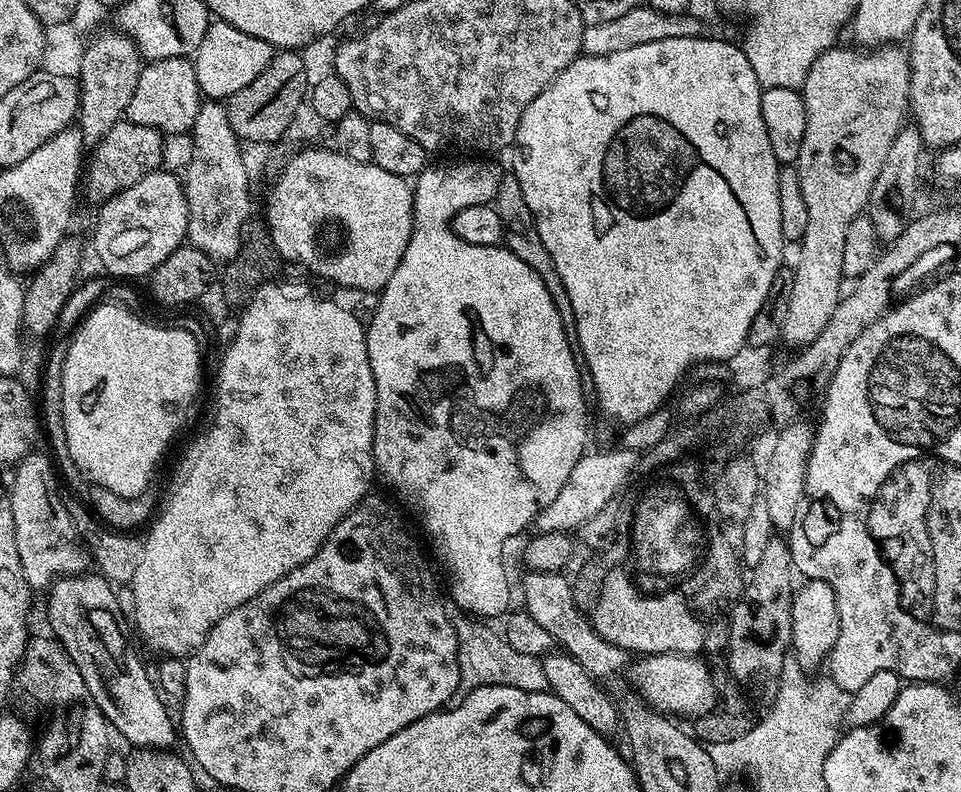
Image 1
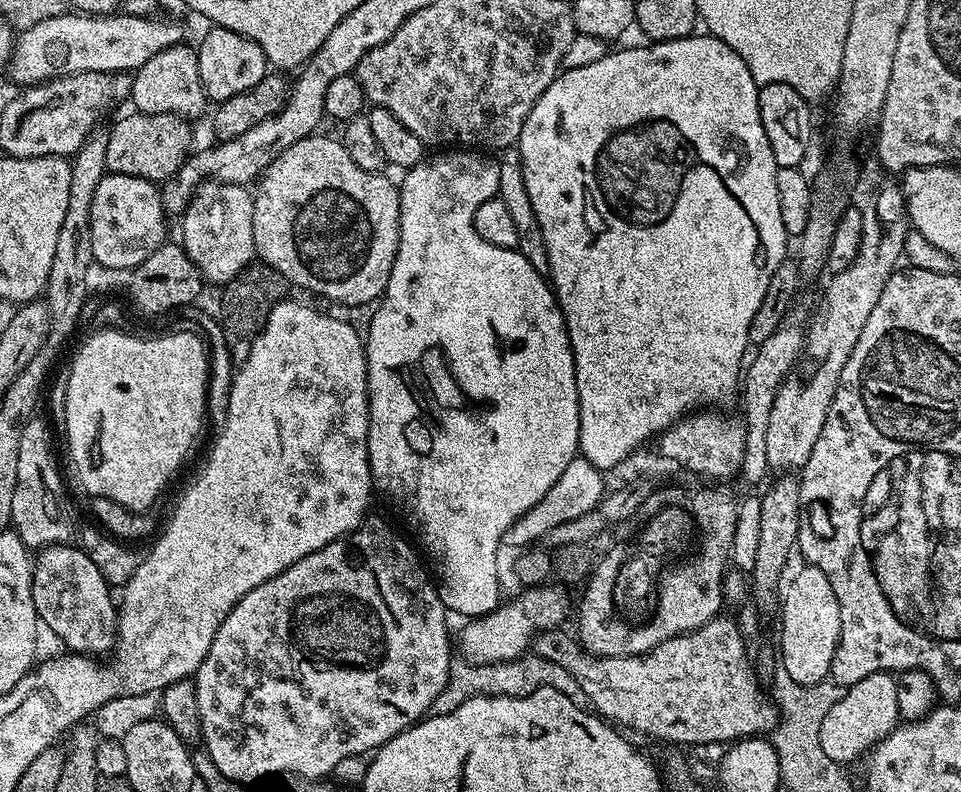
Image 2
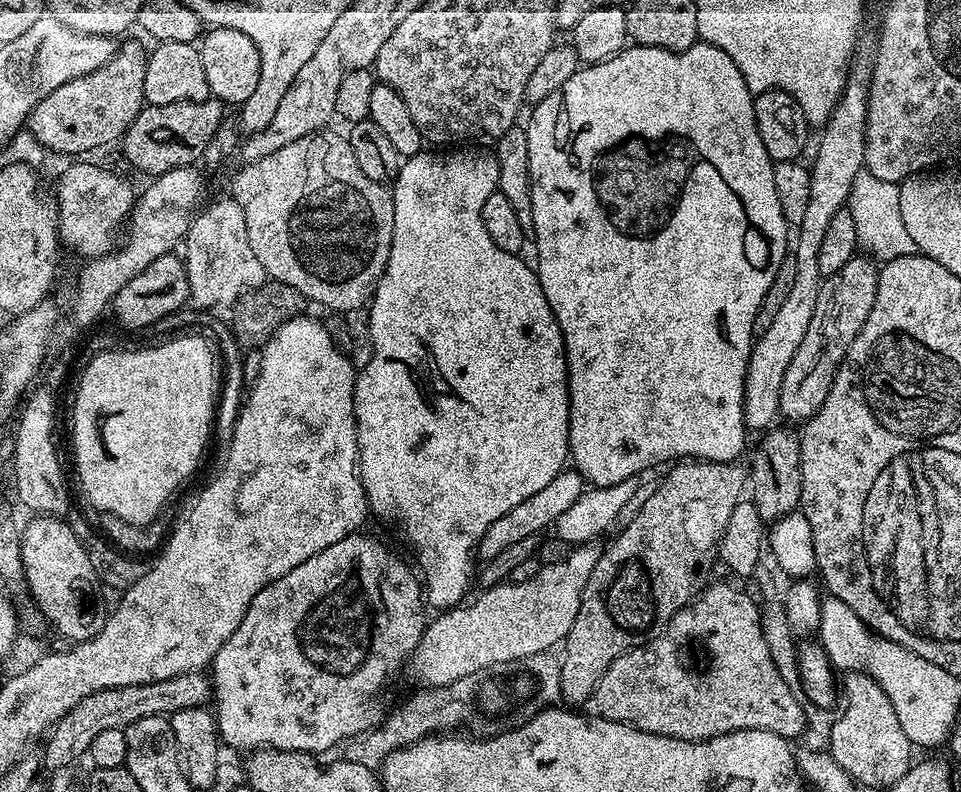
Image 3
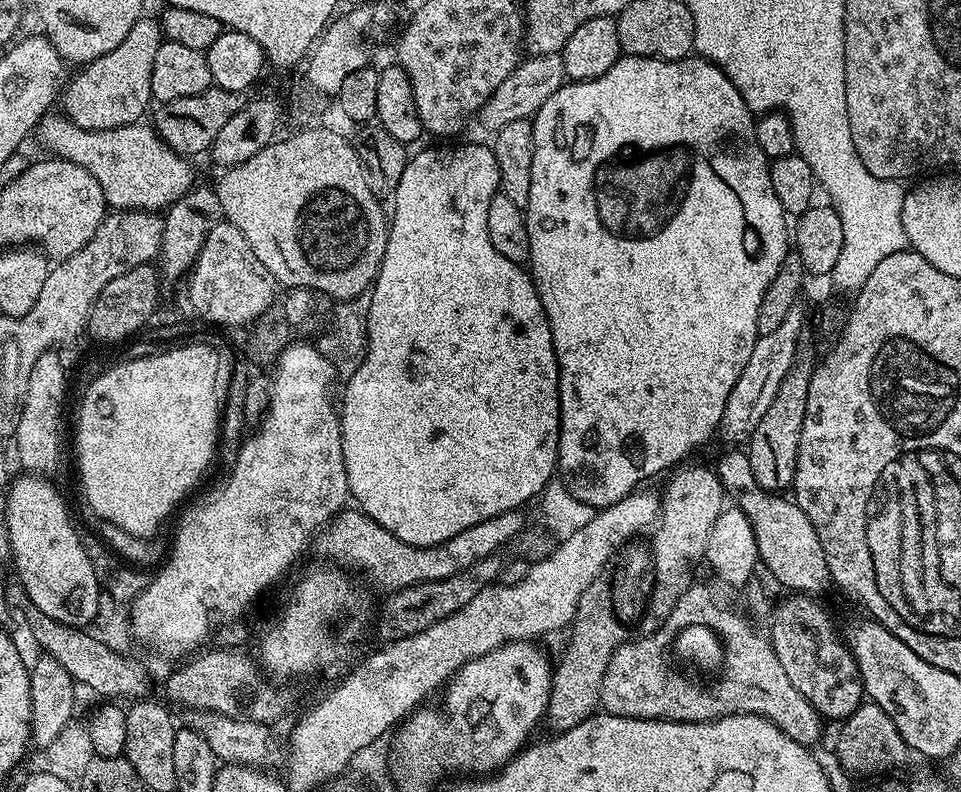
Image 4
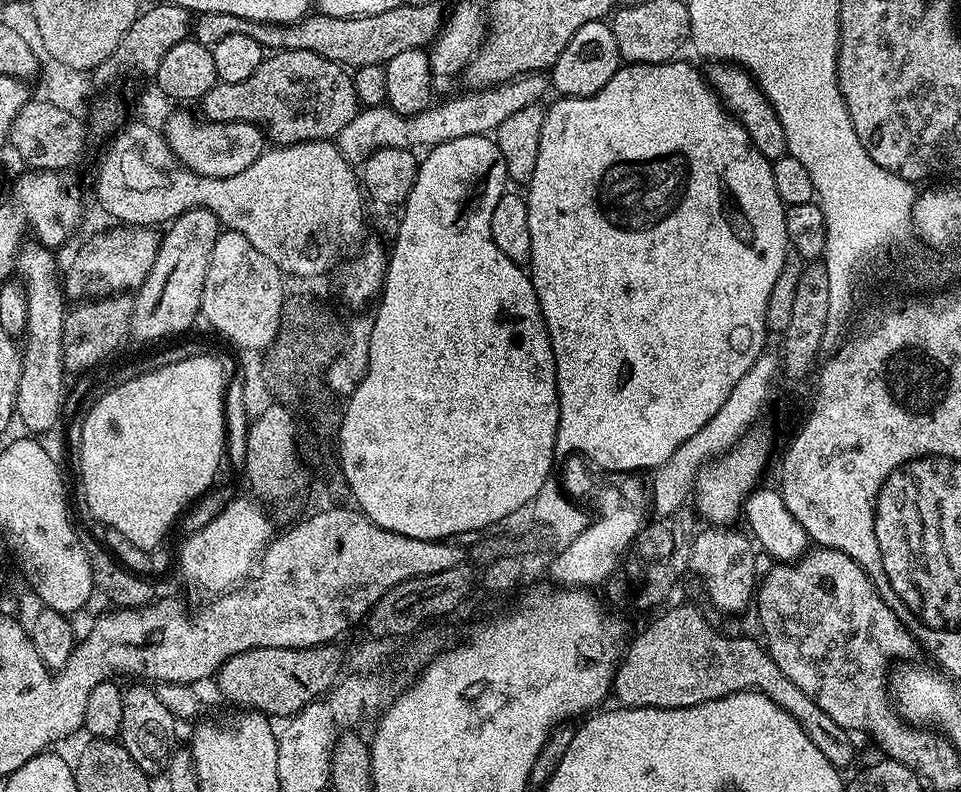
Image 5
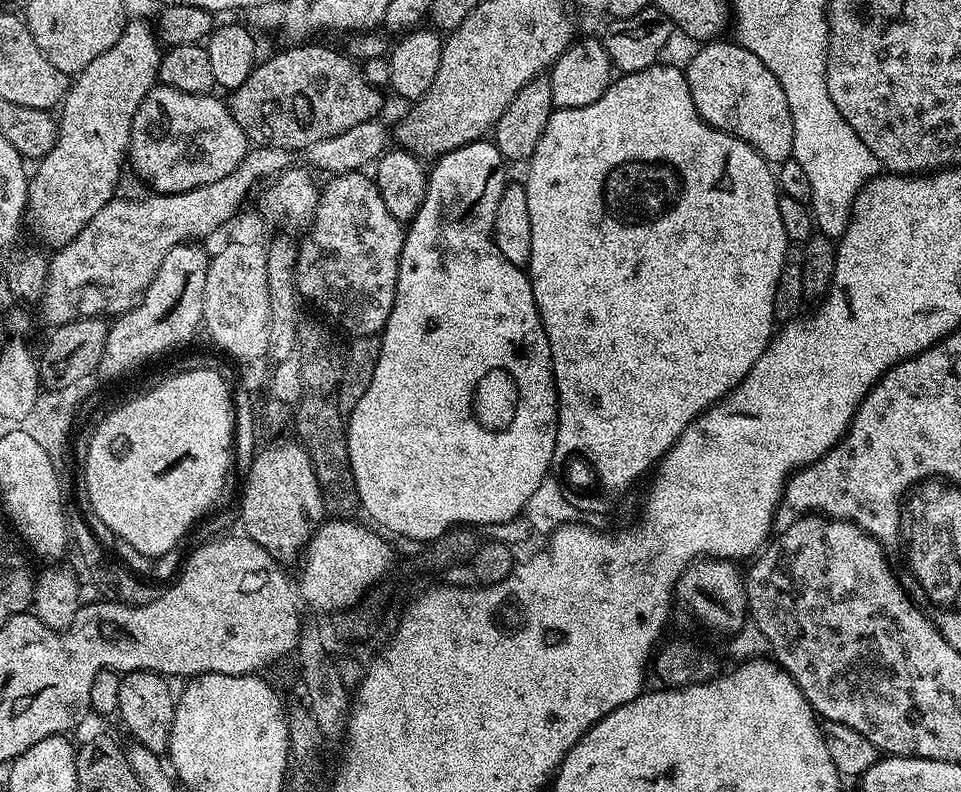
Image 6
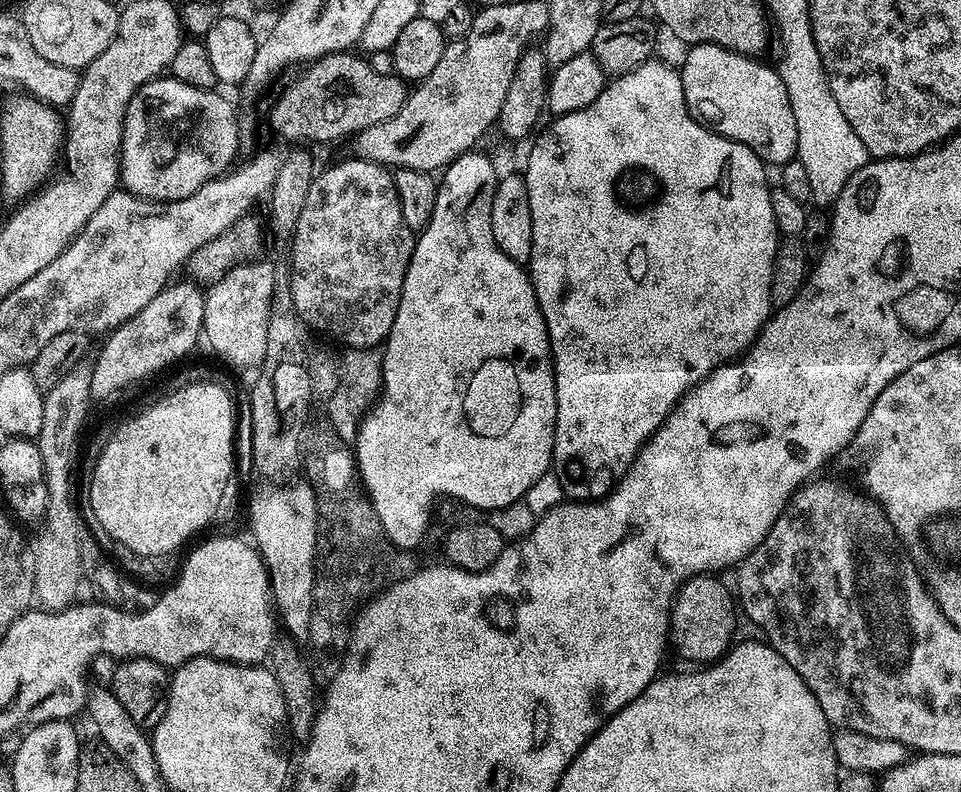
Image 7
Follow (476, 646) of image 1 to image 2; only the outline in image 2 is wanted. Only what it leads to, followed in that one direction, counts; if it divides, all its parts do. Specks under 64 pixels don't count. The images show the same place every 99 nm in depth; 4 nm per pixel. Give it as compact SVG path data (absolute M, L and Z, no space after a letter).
M525 654L518 657L517 660L507 660L506 662L494 662L493 664L469 664L463 658L453 659L452 672L448 676L446 686L438 698L434 698L431 711L435 715L450 714L475 696L525 696L539 688L553 688L566 698L580 702L584 700L582 690L578 682L558 662L550 662L546 658L535 654Z

